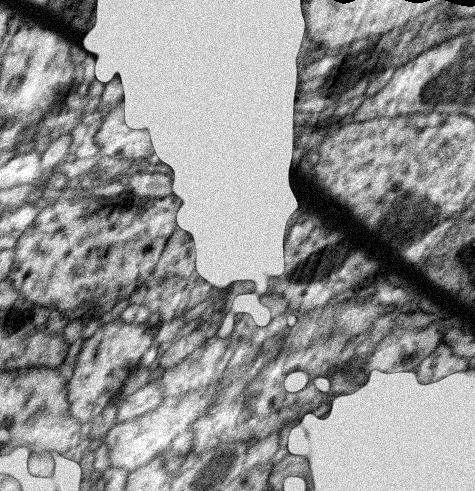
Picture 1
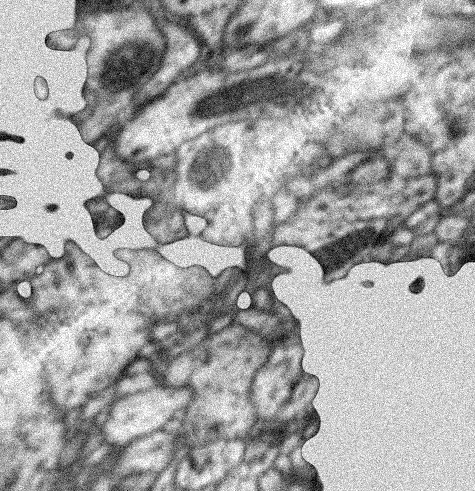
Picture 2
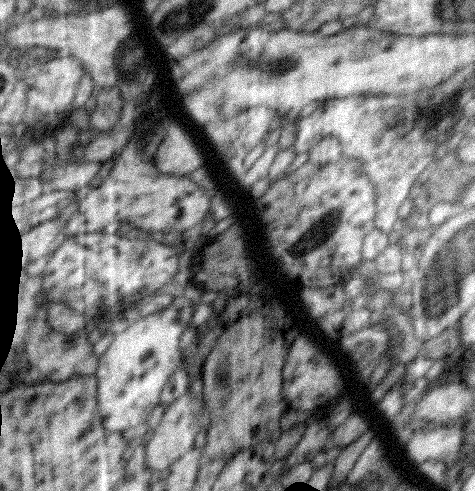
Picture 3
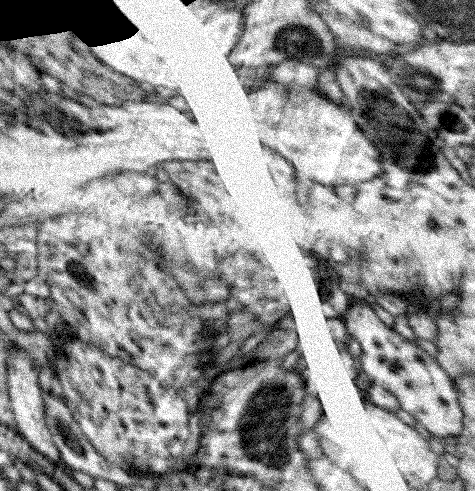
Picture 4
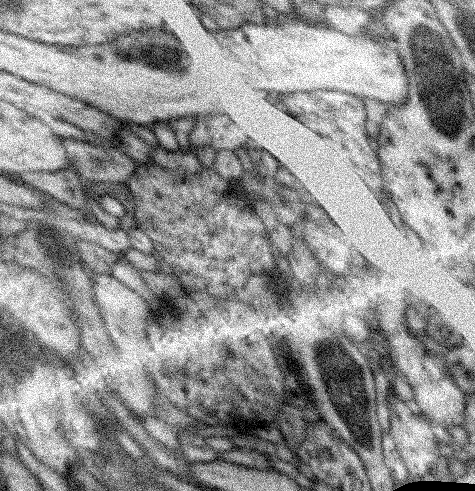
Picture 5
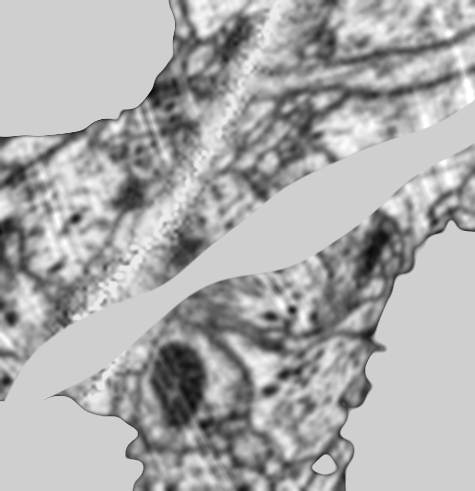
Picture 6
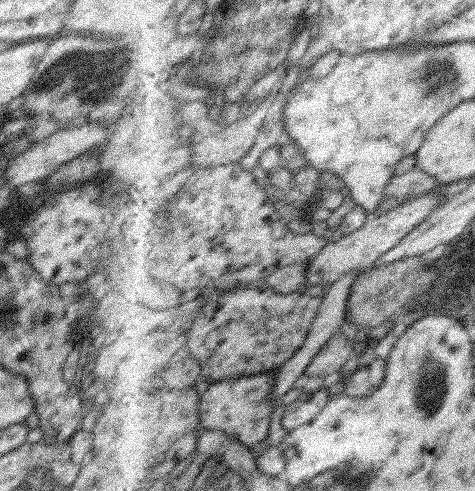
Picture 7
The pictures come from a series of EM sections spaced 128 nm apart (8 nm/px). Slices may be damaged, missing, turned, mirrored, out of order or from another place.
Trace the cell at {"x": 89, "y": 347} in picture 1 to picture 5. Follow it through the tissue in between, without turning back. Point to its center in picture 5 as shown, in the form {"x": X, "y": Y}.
{"x": 434, "y": 175}

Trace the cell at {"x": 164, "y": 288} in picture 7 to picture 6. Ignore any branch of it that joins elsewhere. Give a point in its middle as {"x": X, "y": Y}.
{"x": 309, "y": 403}

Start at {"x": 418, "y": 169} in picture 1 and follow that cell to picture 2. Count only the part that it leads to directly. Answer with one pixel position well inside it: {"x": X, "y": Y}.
{"x": 453, "y": 101}

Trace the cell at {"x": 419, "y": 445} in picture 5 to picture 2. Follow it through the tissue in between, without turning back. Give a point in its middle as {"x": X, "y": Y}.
{"x": 138, "y": 415}

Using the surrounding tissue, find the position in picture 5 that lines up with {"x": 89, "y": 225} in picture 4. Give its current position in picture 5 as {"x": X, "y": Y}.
{"x": 178, "y": 187}

